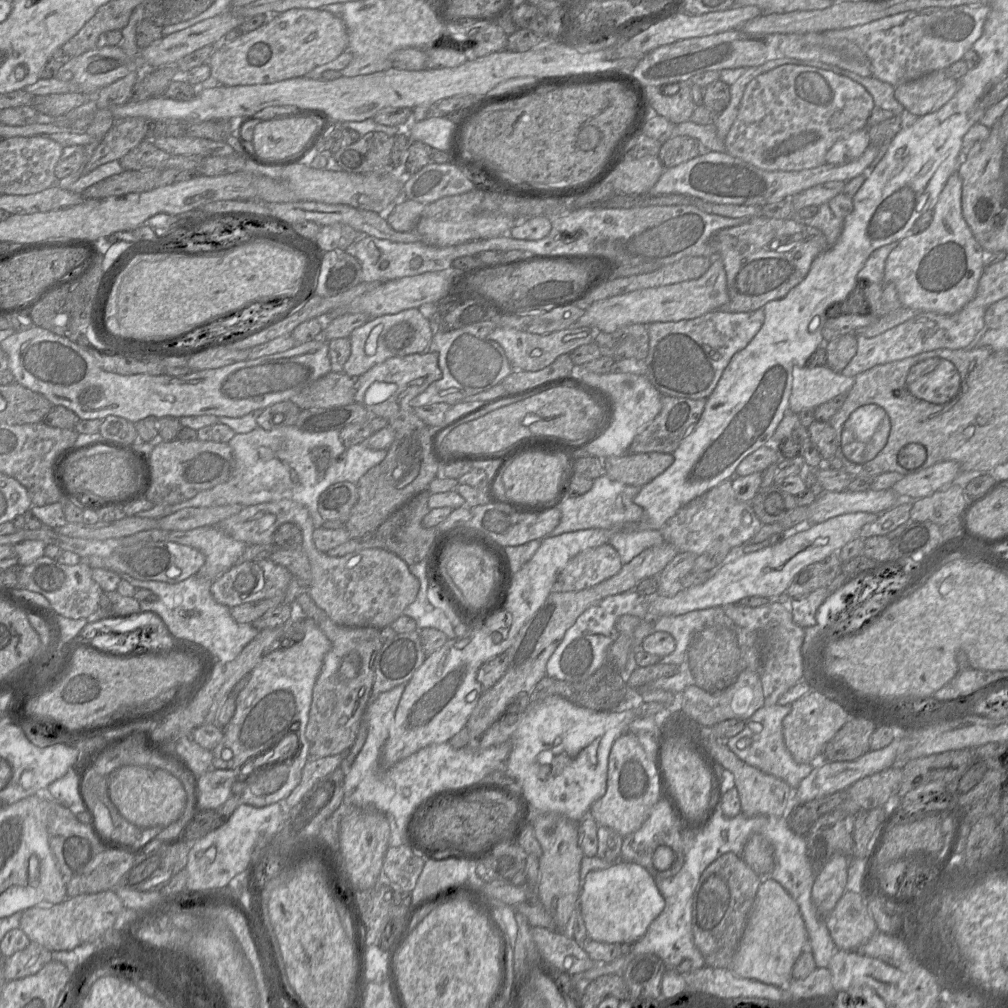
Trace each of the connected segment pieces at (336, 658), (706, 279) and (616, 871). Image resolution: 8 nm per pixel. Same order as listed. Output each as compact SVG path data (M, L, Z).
M307 590L300 593L294 605L299 615L311 618L331 642L331 649L324 657L312 692L305 732L310 758L343 755L355 742L361 717L369 702L374 680L374 659L383 645L380 630L336 624L314 603Z
M720 257L710 259L709 269L697 279L638 289L584 305L584 314L573 326L589 326L595 331L612 333L630 324L649 325L654 322L693 319L718 310L729 301L726 272Z
M616 861L611 867L590 871L579 896L584 923L590 939L611 944L634 944L663 911L665 899L654 877L642 866Z

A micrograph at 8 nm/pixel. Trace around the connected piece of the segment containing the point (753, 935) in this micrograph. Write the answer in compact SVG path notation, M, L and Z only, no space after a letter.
M761 877L748 921L730 968L742 978L757 980L777 987L786 987L792 980L792 969L808 946L808 933L800 909L780 883Z

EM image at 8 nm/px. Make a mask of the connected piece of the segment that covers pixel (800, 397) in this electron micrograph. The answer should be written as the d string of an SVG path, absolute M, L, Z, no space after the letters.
M827 365L795 366L792 376L788 412L795 414L805 409L814 409L839 394L847 393L853 386L855 378L836 372Z

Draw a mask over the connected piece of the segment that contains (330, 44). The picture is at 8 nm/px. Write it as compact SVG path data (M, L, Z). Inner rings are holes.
M293 8L280 14L271 15L267 22L257 29L231 42L216 47L208 60L211 83L224 86L245 86L269 84L295 77L302 77L314 68L329 63L349 47L349 36L341 16L325 9Z

